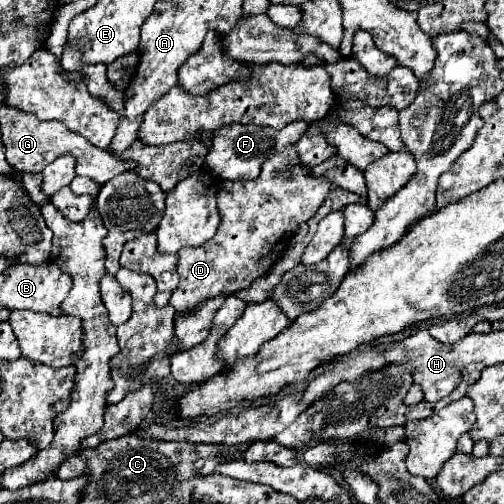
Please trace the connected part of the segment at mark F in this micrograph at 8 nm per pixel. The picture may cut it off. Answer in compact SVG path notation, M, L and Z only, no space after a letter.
M289 122L285 128L269 128L257 124L229 124L215 132L213 142L209 144L209 154L205 158L205 166L209 172L223 180L255 180L259 170L267 158L281 154L283 150L291 150L297 146L303 132L307 132L307 122Z

